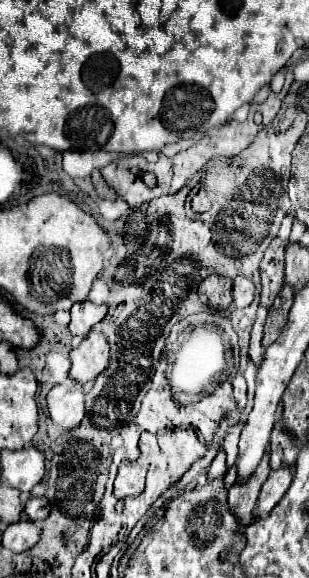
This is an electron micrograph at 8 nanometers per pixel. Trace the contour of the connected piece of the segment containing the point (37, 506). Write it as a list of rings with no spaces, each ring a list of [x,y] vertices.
[[[30,497],[24,511],[26,511],[26,515],[28,515],[30,521],[40,521],[40,519],[48,517],[50,505],[48,505],[46,499],[34,499],[34,497]]]

